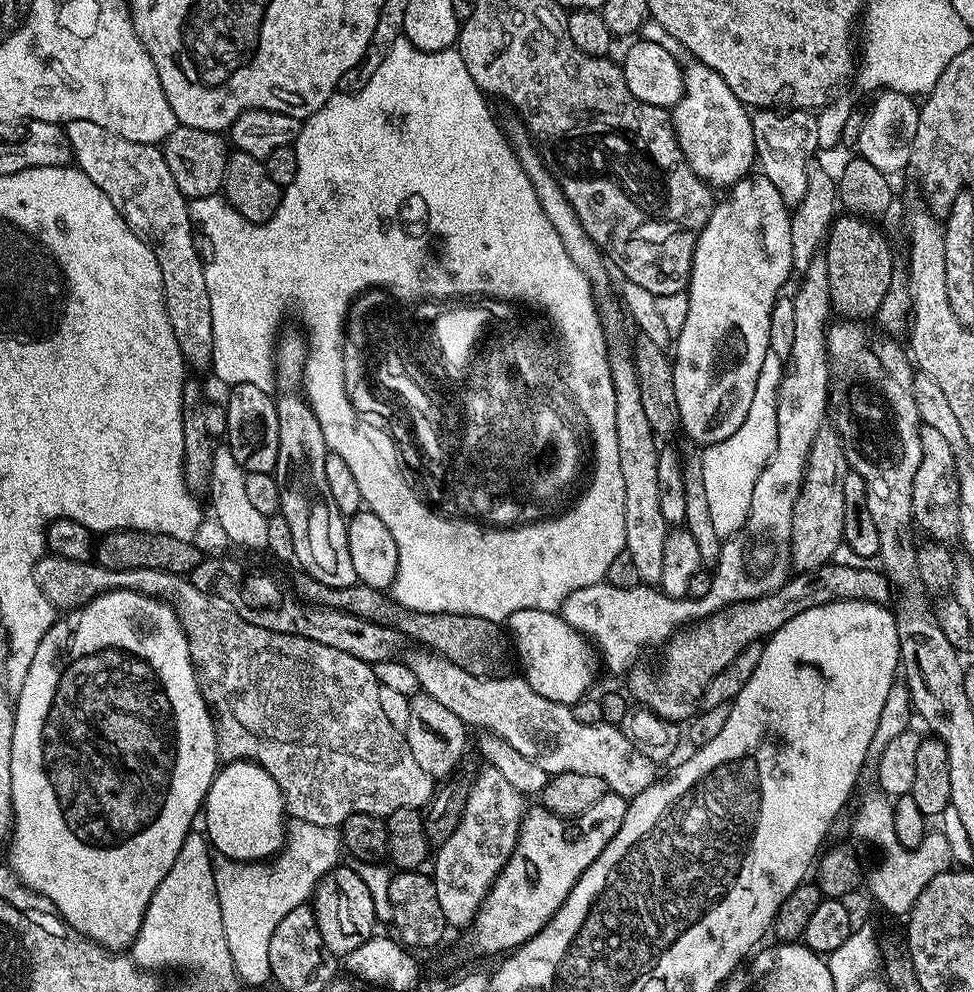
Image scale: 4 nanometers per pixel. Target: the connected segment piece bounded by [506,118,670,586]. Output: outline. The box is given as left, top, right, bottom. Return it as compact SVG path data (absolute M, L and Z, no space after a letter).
M512 118L506 124L506 135L512 151L516 153L520 169L526 170L526 178L530 178L534 186L534 194L538 194L538 202L550 218L550 226L562 238L562 246L566 246L566 254L570 254L570 260L578 270L587 278L592 285L596 310L600 314L600 325L604 327L604 335L608 337L608 361L610 362L610 376L614 382L614 428L616 441L618 442L618 462L622 470L622 490L624 491L624 513L626 514L626 542L624 551L630 554L634 567L638 569L638 578L641 584L649 586L659 585L662 578L662 558L666 558L666 538L670 531L670 525L662 518L662 510L658 503L658 458L660 452L656 443L658 437L652 431L645 412L642 411L642 390L638 390L638 374L636 373L636 361L630 340L624 337L624 324L622 319L622 305L608 289L608 272L610 265L601 252L600 247L582 230L582 222L578 222L578 214L574 214L574 206L562 194L556 177L552 171L544 165L544 159L540 157L540 149L536 147L533 139L528 134L519 119Z

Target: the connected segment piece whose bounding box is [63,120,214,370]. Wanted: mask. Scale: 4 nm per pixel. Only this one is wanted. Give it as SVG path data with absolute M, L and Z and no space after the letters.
M72 120L63 125L63 129L68 145L72 148L75 167L86 174L86 178L90 178L90 182L94 182L94 186L98 186L102 194L110 198L110 202L114 202L126 223L154 250L154 258L158 258L158 270L162 270L162 290L166 314L170 318L170 330L174 330L174 338L178 338L178 350L182 350L185 365L189 369L211 369L214 332L213 323L210 322L210 294L206 294L204 262L188 213L189 201L178 190L174 174L170 174L170 166L166 166L164 161L163 151L155 144L130 142L98 126L98 122Z

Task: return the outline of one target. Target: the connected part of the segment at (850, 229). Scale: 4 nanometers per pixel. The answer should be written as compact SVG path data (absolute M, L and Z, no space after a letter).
M851 214L837 215L832 222L832 229L828 232L826 247L823 249L822 258L828 264L830 274L830 298L833 309L845 320L868 322L876 315L876 311L882 306L882 298L890 290L894 273L892 273L892 248L888 240L875 228L871 219L854 216Z

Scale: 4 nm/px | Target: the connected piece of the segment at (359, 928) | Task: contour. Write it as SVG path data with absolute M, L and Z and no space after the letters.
M337 866L325 874L310 901L310 907L316 914L318 930L322 934L322 942L337 958L346 957L358 950L358 946L371 938L378 928L369 889L356 873L355 867L344 867Z

